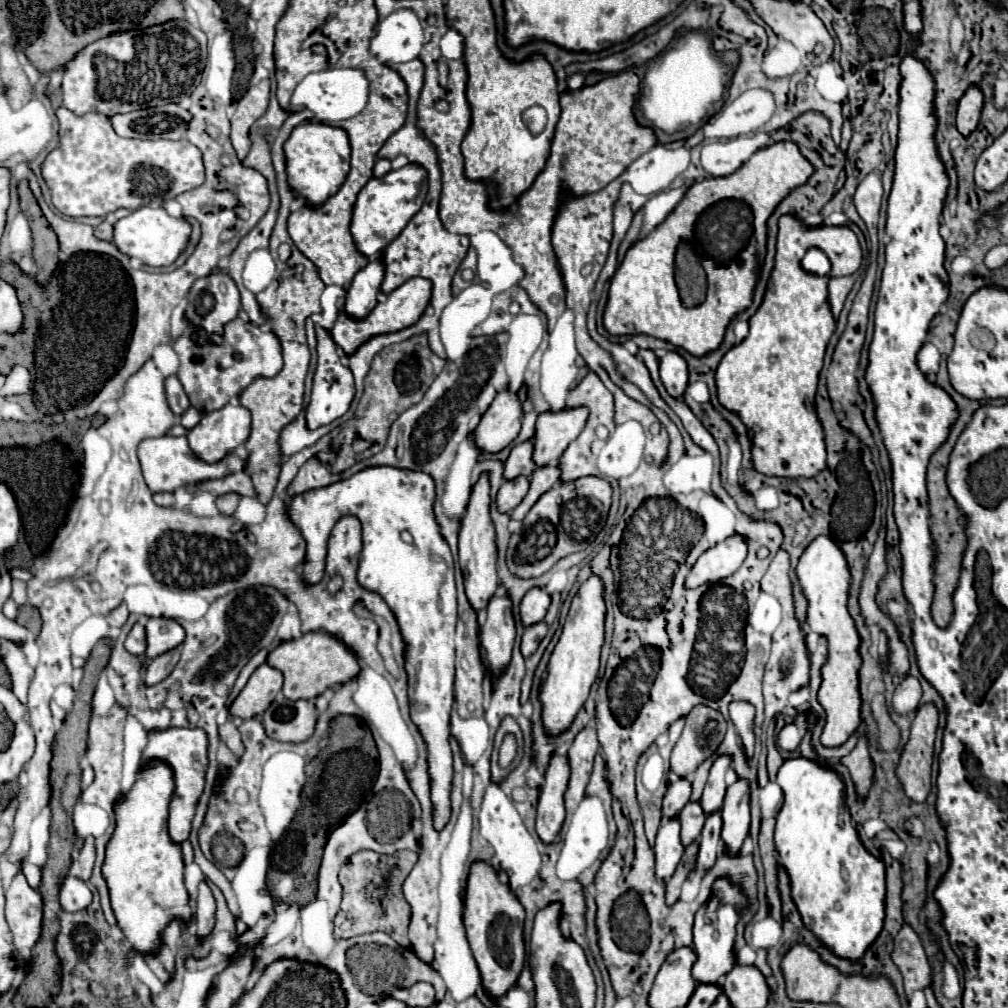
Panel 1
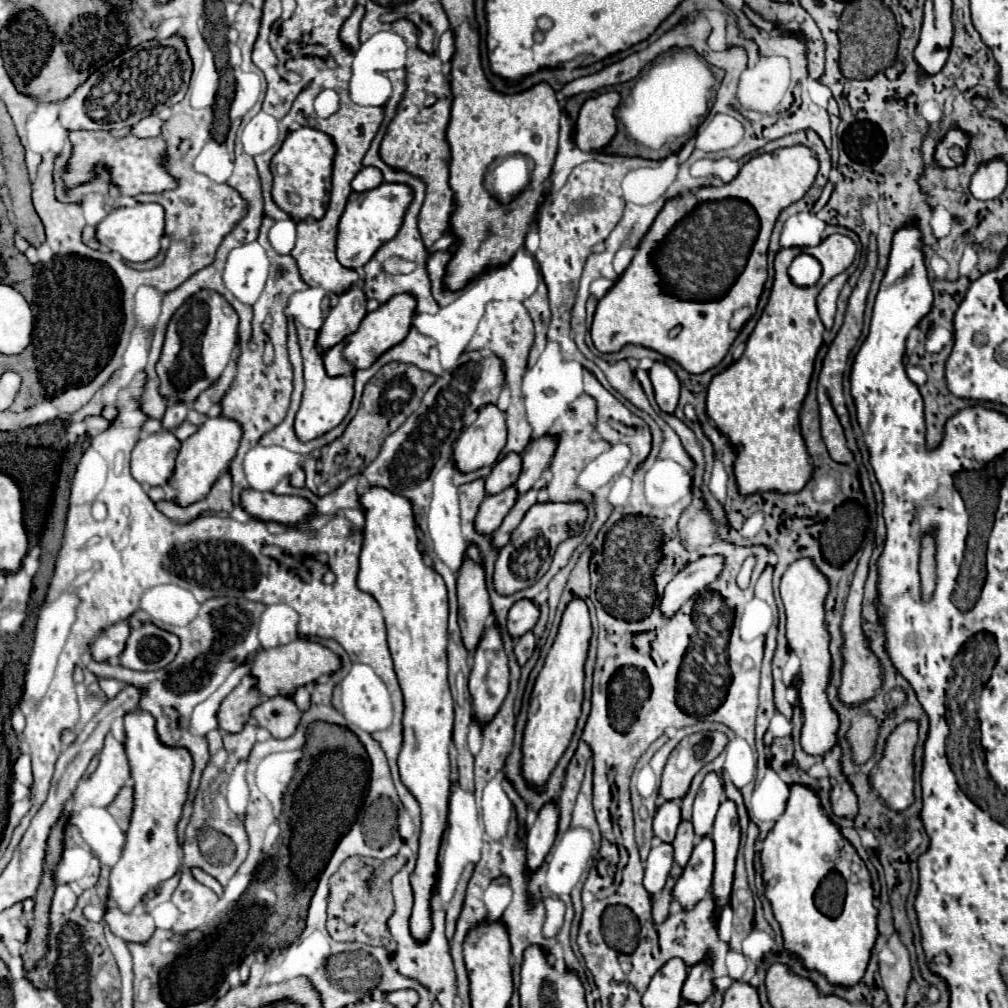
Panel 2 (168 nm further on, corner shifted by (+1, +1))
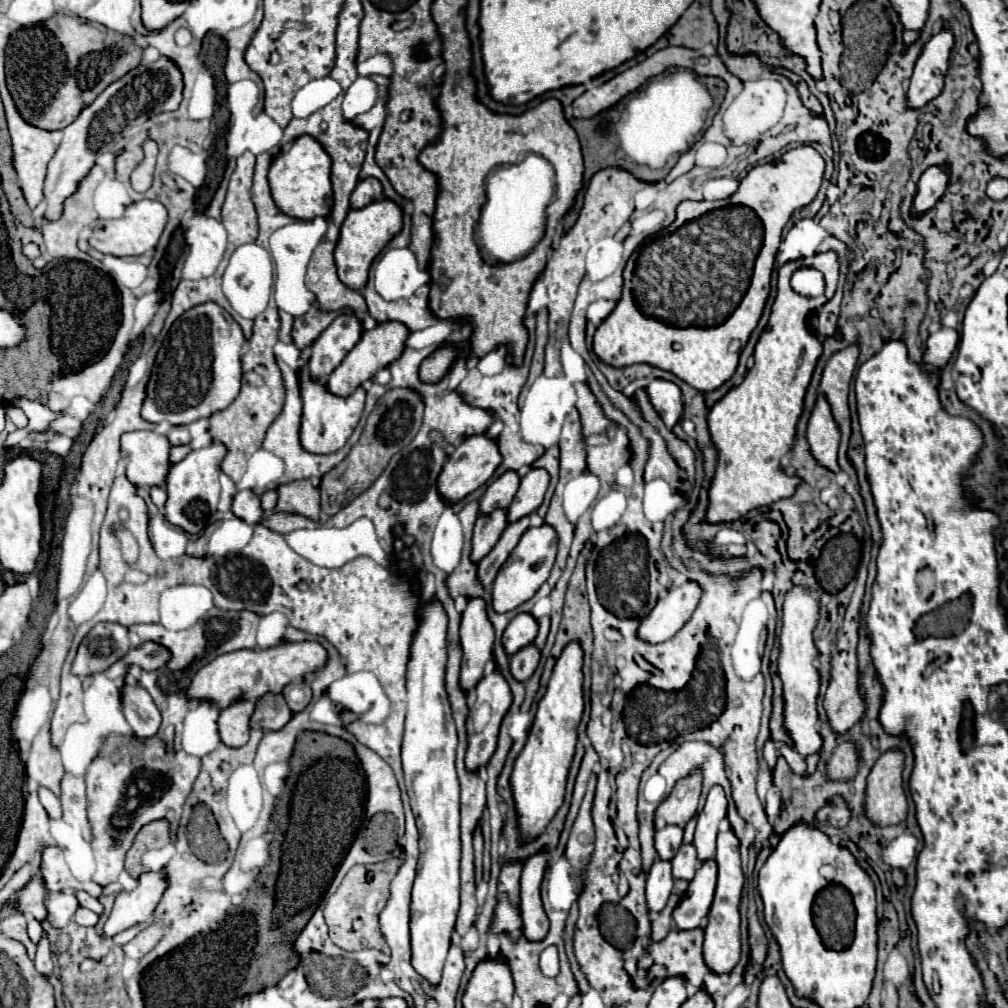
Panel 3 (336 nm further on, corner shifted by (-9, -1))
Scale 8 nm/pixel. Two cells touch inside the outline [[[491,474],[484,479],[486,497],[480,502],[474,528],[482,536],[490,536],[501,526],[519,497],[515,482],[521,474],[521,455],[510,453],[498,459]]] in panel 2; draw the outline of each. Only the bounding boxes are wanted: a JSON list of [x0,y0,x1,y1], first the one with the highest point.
[[484,454,521,496],[474,486,519,536]]

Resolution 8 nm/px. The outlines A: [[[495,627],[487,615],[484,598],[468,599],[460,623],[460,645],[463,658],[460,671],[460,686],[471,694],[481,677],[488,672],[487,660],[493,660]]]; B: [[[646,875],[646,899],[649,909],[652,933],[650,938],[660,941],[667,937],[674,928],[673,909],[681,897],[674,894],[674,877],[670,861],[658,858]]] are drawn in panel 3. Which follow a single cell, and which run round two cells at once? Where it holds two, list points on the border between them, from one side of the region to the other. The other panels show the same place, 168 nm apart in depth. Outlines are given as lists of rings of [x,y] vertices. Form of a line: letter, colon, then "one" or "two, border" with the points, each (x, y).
A: one
B: two, border (672, 892), (663, 907), (651, 914)

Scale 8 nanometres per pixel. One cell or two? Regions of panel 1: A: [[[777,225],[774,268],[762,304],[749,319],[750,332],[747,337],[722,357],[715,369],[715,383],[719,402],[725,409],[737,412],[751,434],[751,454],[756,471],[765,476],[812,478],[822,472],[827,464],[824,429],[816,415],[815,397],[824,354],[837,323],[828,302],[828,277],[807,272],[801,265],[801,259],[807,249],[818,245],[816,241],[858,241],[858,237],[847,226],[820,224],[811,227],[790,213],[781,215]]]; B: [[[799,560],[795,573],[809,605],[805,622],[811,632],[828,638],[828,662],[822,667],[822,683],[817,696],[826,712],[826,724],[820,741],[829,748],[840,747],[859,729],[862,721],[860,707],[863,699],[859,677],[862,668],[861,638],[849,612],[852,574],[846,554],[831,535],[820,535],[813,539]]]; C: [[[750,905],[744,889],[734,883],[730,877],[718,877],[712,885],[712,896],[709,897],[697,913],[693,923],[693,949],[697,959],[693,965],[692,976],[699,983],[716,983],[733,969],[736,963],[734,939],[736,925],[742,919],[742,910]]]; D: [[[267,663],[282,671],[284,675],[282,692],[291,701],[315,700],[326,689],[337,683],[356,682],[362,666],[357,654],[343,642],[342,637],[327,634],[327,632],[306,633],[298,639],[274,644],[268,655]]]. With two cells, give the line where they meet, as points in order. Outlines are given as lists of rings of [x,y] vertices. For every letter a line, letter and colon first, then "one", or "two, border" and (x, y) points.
A: one
B: one
C: one
D: one

